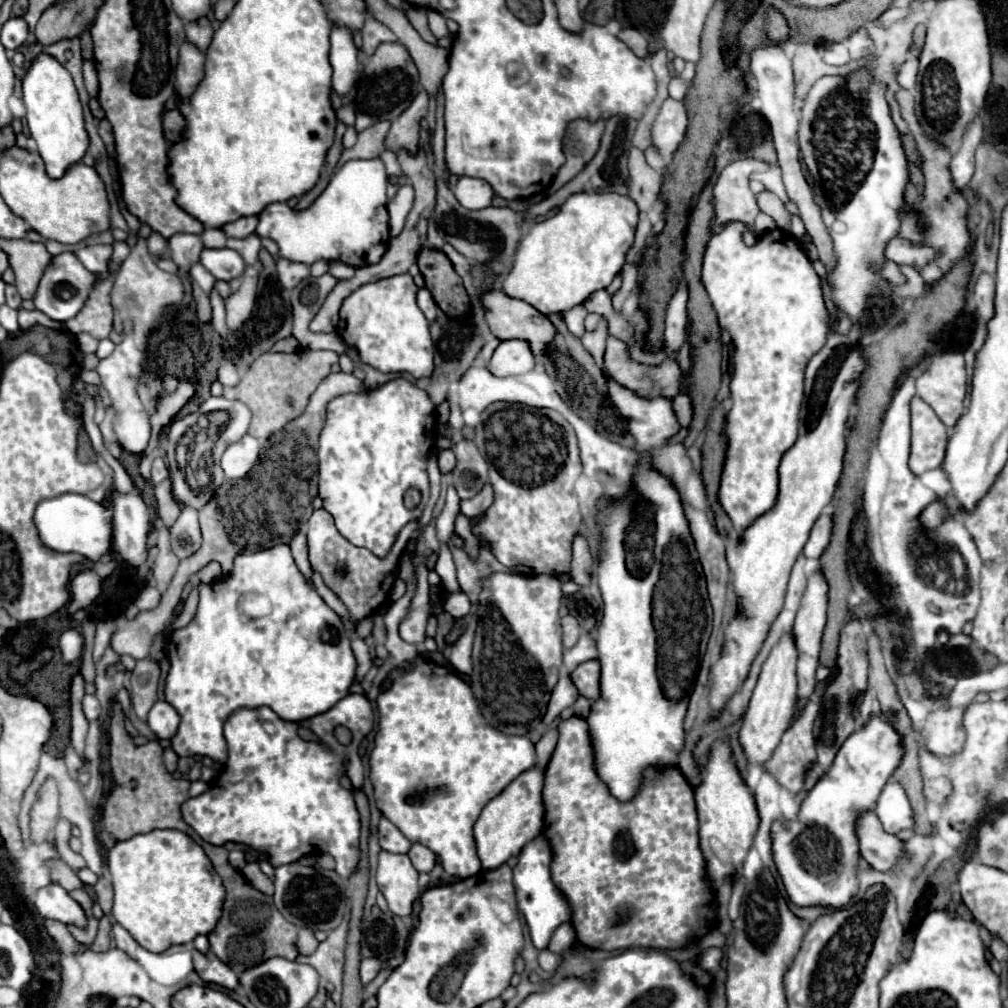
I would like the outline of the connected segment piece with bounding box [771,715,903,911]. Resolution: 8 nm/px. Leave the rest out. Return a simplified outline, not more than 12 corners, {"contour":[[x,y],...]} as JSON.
{"contour":[[883,715],[839,749],[771,853],[797,907],[859,893],[857,817],[903,749]]}

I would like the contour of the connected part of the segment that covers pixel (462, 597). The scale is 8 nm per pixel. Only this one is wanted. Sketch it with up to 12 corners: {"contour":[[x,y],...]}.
{"contour":[[445,591],[445,611],[461,619],[469,613],[463,591]]}

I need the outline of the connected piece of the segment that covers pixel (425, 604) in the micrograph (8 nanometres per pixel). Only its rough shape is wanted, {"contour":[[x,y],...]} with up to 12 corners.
{"contour":[[429,569],[417,573],[417,591],[401,621],[403,641],[421,645],[429,615]]}

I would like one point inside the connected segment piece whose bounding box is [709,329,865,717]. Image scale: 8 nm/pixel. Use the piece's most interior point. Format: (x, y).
(760, 559)

